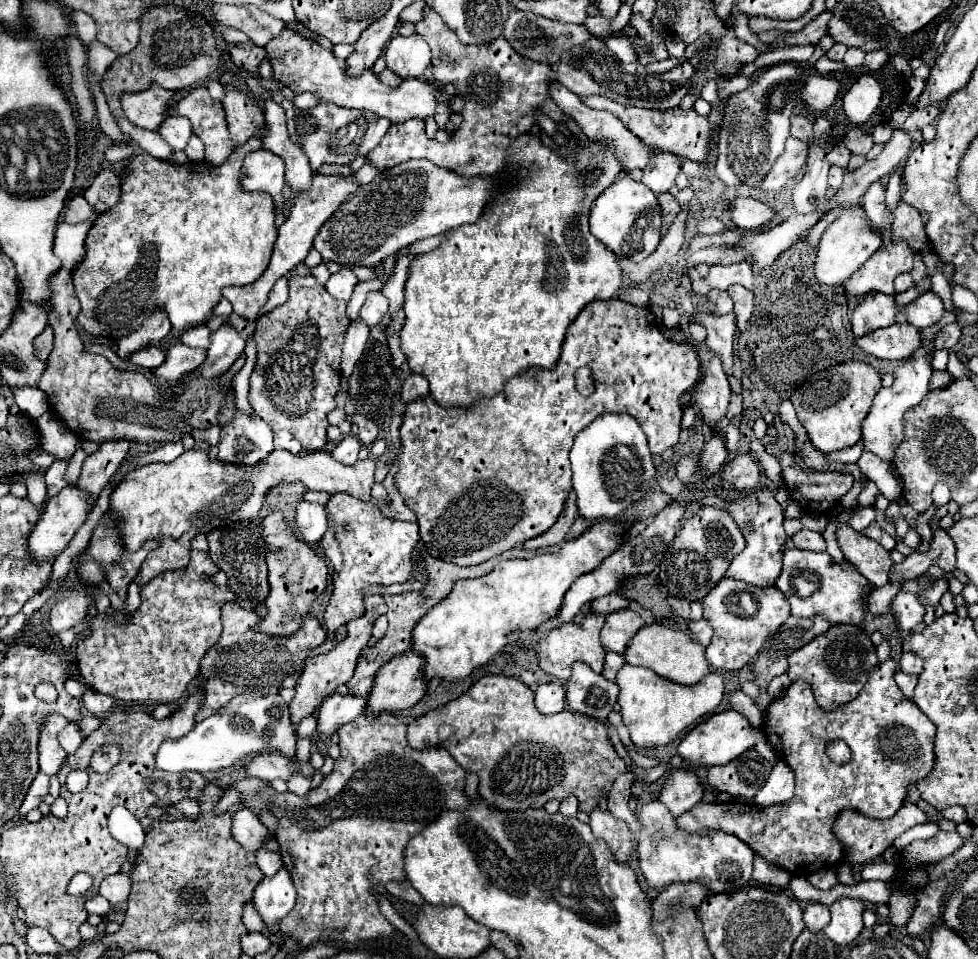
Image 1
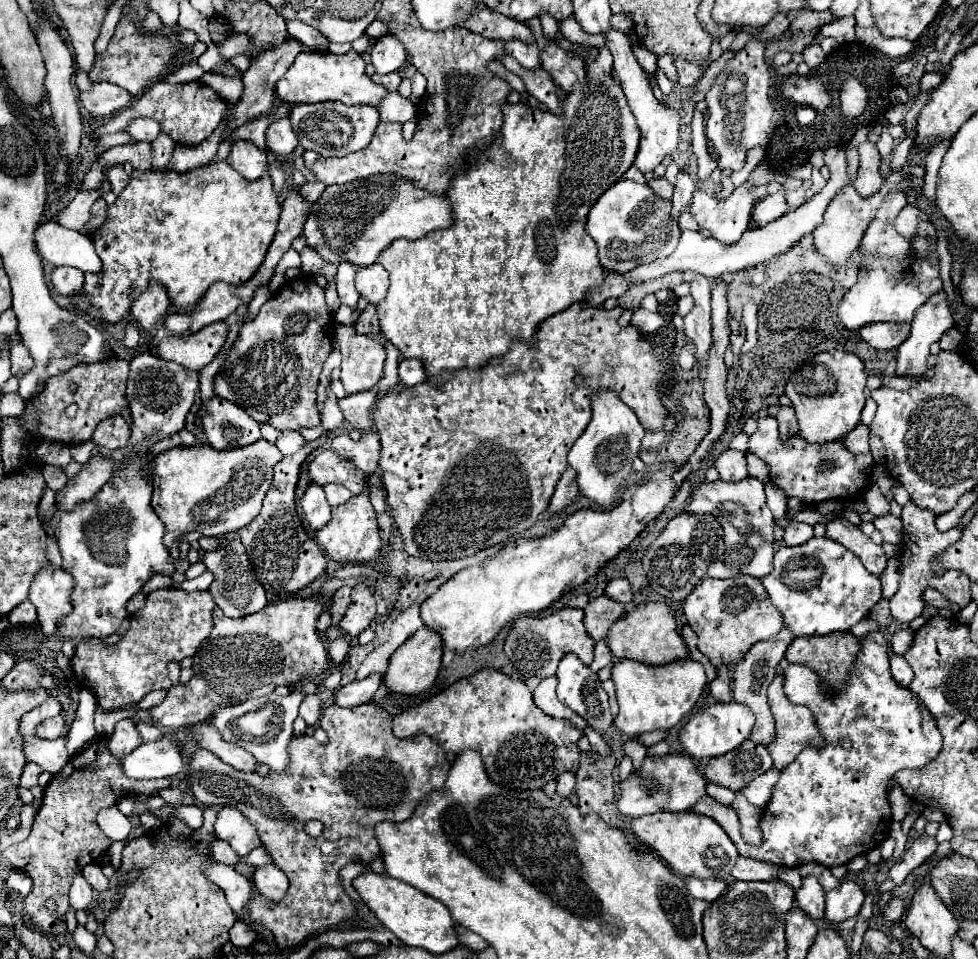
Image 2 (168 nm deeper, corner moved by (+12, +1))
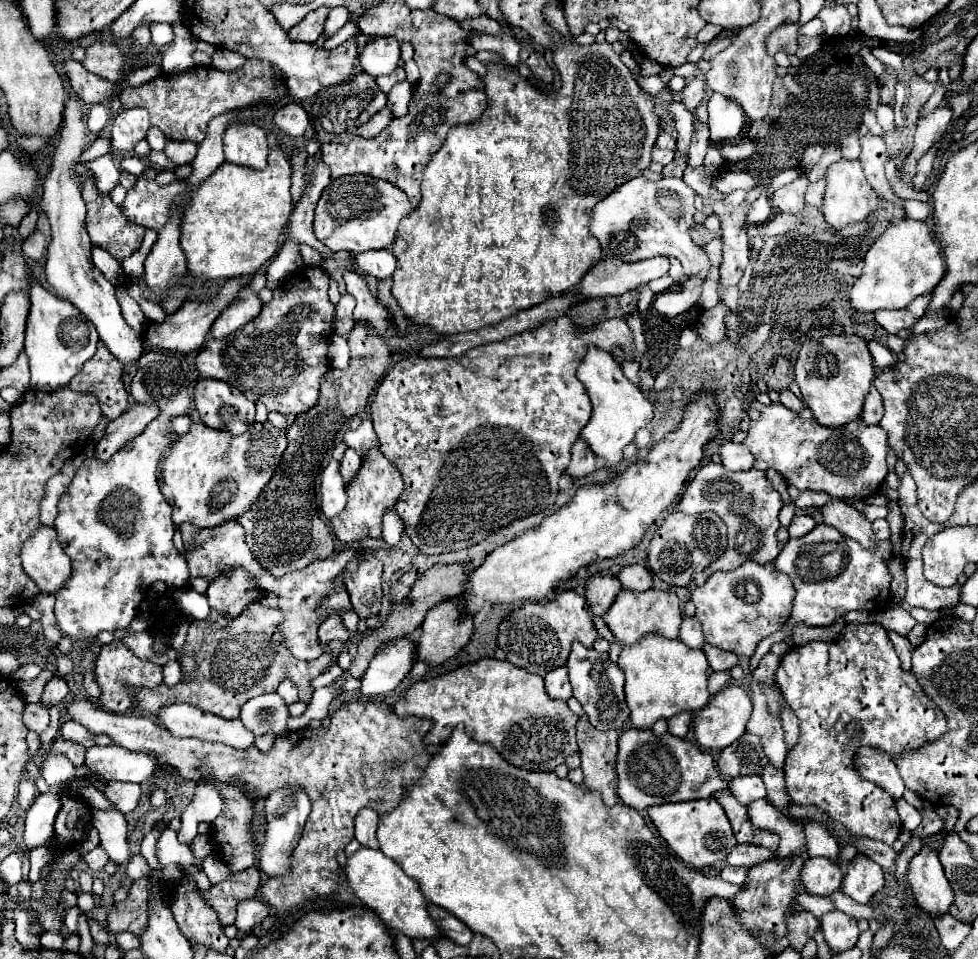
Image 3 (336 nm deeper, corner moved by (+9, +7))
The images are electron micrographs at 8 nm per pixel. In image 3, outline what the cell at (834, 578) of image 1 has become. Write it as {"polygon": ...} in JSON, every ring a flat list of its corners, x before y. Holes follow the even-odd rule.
{"polygon":[[817,525,811,533,799,539,789,539,775,559,775,569,785,573,793,581,793,587,797,591,793,599,793,609,785,625,777,633,761,641,761,645,757,645,754,655,749,660,749,673,757,669,763,655,769,653,771,645,785,641,785,637,789,637,789,633,797,625,833,625,833,621,841,619,845,613,853,609,873,611,883,599,887,601,891,583,887,561,891,557,891,541,879,541,877,551,869,551,829,525]]}

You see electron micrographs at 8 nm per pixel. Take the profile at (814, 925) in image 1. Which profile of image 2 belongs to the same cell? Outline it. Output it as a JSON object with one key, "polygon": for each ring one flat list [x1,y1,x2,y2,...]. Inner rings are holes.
{"polygon":[[808,875,802,879,802,887,796,893,796,903,802,911,806,911,806,915,810,915,810,919,814,921,822,921,824,919,824,889,818,883,816,877]]}

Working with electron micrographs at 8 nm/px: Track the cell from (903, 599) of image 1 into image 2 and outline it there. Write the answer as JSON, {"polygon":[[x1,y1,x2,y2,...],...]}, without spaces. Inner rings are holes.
{"polygon":[[908,501,904,507,902,507,902,525,904,525,904,533,902,533,902,541,900,545,906,547,902,549,900,553,900,565,902,565,902,575,900,575,900,587,898,587,898,593,890,599,890,609,892,609,892,615,896,621,900,623,908,623,916,617,922,615,924,611,924,599,922,599,922,593,928,589,928,587,936,587,944,597,950,597,952,601,956,599,956,579,952,577,952,571,948,571,946,575,940,575,940,577,934,577,930,575,930,559,938,553,944,551,944,547,956,543,960,539,960,533,962,529,950,529,946,533,940,533,936,529,935,519,936,516,932,515,930,511,920,511,918,505,914,505,912,501],[948,583,948,587,946,587],[952,585,952,587,950,587]]}

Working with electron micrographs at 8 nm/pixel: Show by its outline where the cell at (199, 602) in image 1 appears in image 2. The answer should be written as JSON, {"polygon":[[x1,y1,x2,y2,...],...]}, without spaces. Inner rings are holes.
{"polygon":[[158,589,148,595,146,605,130,617,130,631,116,645,102,645,96,639,82,639,72,657,78,687,90,689,102,711,118,711,136,705,154,689,170,689,166,665,192,657,212,629,214,601,208,591,186,593]]}

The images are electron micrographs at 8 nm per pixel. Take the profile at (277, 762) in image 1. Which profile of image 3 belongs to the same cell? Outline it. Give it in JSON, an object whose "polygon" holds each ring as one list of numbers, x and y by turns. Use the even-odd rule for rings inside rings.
{"polygon":[[185,703,169,705,159,711,157,719,175,737,197,737,201,741,225,743,233,749,249,749,255,741,253,733,241,725,239,719,223,719]]}

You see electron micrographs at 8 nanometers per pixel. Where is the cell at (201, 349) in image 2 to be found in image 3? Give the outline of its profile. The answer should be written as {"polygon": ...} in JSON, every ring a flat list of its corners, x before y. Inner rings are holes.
{"polygon":[[243,287,237,301,233,301,233,305,229,305,229,309,225,309,221,317,217,317,209,333,213,339,227,337,229,333,235,333,251,319,255,319,259,311,261,311,261,299,257,297,257,293,253,293,249,287]]}

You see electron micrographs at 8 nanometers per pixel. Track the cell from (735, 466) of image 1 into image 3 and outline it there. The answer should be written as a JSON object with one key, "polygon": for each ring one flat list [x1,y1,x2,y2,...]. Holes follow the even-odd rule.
{"polygon":[[733,441,723,443,719,447,719,455,721,455,723,465,731,471,747,471,753,467,753,461,755,461,751,451,747,449,747,445,733,443]]}

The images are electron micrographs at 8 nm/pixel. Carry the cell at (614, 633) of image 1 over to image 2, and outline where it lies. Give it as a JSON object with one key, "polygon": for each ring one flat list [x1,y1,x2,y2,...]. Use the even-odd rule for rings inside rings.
{"polygon":[[602,593,600,597,596,597,584,607,584,613,586,613,584,625,590,637,596,641,602,641,606,639,610,625,624,615,624,605]]}

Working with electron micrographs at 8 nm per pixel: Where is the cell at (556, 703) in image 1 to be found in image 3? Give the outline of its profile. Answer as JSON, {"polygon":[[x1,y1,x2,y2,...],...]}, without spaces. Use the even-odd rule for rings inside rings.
{"polygon":[[559,667,559,669,549,671,545,675,545,689,547,689,547,695,553,697,553,699,561,699,561,701,571,699,573,693,571,693,571,683,569,683,569,677,567,677,567,669]]}

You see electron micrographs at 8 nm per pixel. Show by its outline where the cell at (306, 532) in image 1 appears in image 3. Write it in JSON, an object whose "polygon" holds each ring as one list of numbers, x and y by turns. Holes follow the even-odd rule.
{"polygon":[[331,459,323,469,321,477,321,513,327,519,333,519,337,517,337,513,343,511,345,503,347,495,345,495,345,483,339,475,339,461]]}

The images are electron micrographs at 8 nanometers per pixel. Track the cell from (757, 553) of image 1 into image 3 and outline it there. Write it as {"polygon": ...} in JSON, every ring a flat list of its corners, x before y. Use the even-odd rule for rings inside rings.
{"polygon":[[707,463,697,471,679,503,679,511,689,515,701,511,715,511,727,525,729,531,727,551,717,561,713,561,713,565,705,567,705,575,711,575,715,571,733,571,741,567,745,561,755,561,759,565,771,563,779,553,779,543,775,539,775,531,781,527,777,519,779,509,781,495,767,481,763,471,749,469,733,473,717,463]]}

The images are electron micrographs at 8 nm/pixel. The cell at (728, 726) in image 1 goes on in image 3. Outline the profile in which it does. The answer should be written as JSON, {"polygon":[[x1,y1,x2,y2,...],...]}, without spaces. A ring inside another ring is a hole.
{"polygon":[[735,685,721,689,701,711,695,713,695,717,693,717,695,741,705,749,725,749,729,743,737,741,745,733,751,711,753,711,751,697,745,689,735,687]]}

